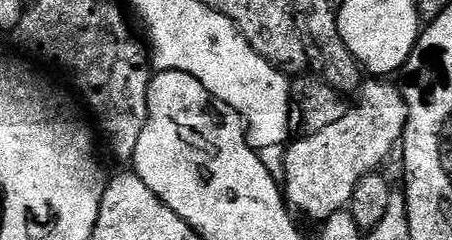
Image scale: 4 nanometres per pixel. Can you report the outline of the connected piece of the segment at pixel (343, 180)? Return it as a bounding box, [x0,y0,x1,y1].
[283,80,407,224]

